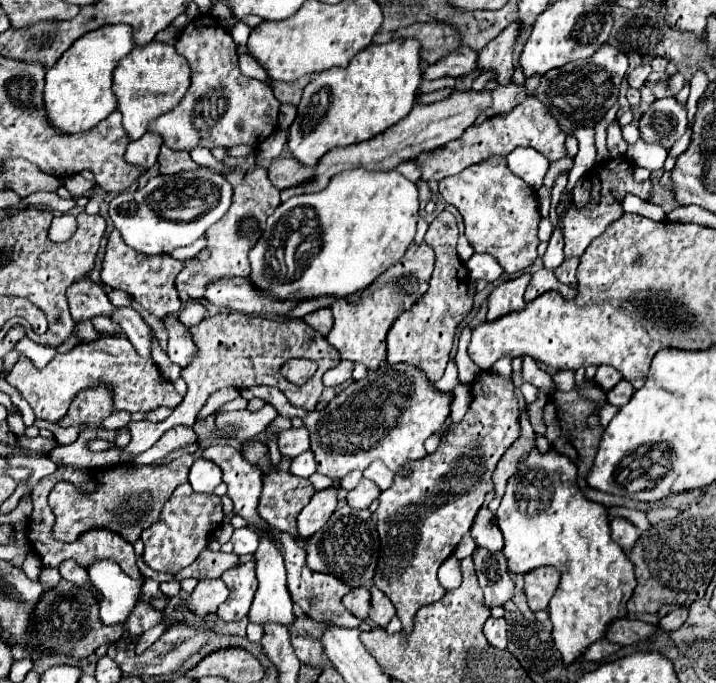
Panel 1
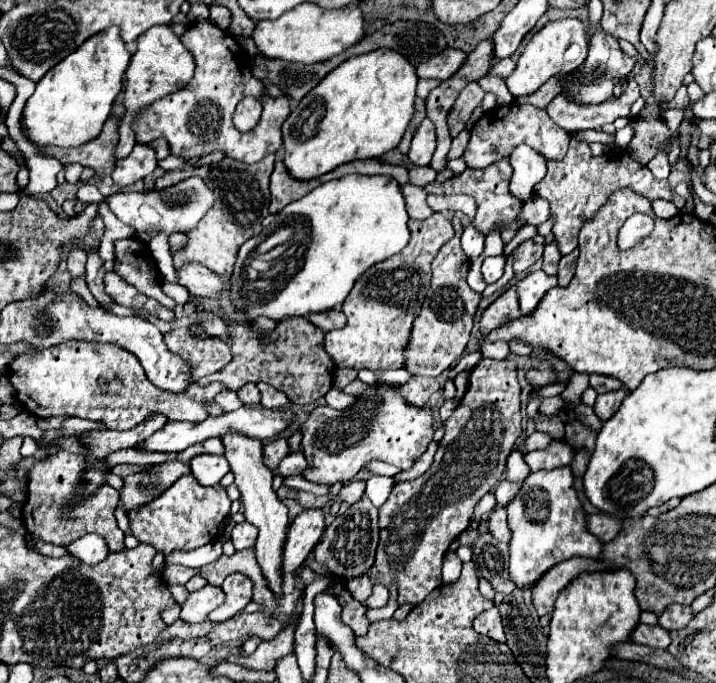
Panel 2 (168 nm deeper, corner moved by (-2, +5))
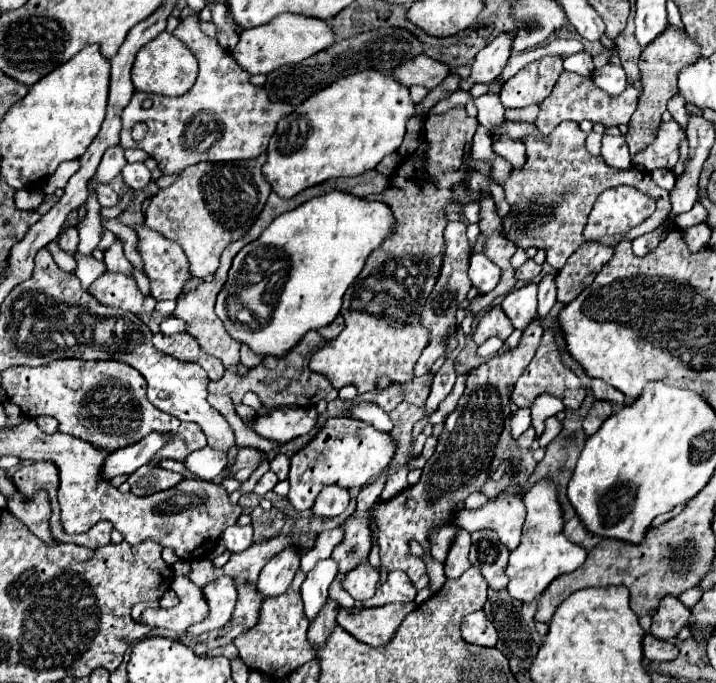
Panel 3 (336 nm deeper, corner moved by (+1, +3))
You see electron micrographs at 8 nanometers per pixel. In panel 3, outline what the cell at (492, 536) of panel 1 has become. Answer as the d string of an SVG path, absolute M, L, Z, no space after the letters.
M494 498L488 500L482 508L463 509L456 513L454 522L469 533L483 529L494 530L500 538L500 542L514 550L520 544L520 532L524 524L526 508L522 504L522 498Z

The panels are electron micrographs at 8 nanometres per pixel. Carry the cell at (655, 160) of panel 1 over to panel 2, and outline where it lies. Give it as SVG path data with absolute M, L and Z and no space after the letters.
M665 146L665 148L647 164L647 168L653 172L655 178L663 178L663 180L669 178L669 170L671 170L671 168L669 168L669 162L667 162L667 148L669 148L669 146Z

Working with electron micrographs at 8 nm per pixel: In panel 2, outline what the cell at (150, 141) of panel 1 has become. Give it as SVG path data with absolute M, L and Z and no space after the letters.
M137 144L131 152L131 156L123 158L117 162L115 172L113 172L113 182L117 186L129 186L135 184L137 180L143 180L157 168L157 158L155 150L143 144Z

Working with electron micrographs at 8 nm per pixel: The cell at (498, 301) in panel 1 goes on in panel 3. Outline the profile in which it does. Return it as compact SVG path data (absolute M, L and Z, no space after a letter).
M494 306L480 318L478 328L474 332L474 342L480 346L482 342L486 342L492 336L506 340L512 334L512 330L514 330L514 326L512 326L512 322L508 322L508 316L504 314L502 306Z

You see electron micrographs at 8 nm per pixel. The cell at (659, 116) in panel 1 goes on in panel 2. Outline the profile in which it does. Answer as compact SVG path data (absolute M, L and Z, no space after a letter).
M667 108L667 112L665 112L665 116L663 116L663 118L667 120L667 126L669 126L669 128L679 130L679 124L683 122L685 112L683 112L683 110L677 110L677 108Z

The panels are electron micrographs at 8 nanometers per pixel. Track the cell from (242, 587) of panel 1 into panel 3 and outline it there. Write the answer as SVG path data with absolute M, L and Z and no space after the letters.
M222 576L204 588L204 596L210 604L210 614L190 628L192 634L204 634L216 630L228 622L236 606L236 582L230 576Z

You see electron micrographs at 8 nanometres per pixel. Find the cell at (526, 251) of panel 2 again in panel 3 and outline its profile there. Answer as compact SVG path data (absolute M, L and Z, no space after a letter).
M526 260L518 270L516 270L516 278L520 282L530 282L532 278L536 278L540 274L542 266L538 266L534 260Z

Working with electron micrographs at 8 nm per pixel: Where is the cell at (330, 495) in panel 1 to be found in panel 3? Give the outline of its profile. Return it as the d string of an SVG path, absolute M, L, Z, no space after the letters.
M286 546L276 558L272 558L260 572L258 592L264 596L278 596L284 594L296 574L296 568L300 568L300 550L296 546Z

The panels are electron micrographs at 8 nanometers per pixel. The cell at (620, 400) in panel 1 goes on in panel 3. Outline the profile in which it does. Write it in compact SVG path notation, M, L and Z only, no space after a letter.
M596 400L594 406L588 410L588 416L584 418L584 432L586 432L586 436L592 436L610 414L612 414L612 404Z

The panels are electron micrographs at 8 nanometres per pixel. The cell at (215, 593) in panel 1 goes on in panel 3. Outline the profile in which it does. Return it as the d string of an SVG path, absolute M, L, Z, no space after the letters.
M176 576L172 588L178 594L180 604L170 610L146 608L142 614L142 624L154 628L168 628L174 632L186 632L192 624L208 616L208 602L204 602L202 588L198 588L184 576Z

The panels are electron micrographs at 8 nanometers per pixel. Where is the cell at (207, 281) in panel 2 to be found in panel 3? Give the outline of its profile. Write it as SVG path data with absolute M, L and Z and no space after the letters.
M140 224L136 226L138 234L138 250L144 260L144 270L146 276L150 278L150 288L152 296L156 300L168 300L168 298L178 298L182 292L186 292L186 284L192 280L192 272L188 270L188 258L182 252L182 248L176 242L168 242L164 236L158 232L150 230L148 226Z

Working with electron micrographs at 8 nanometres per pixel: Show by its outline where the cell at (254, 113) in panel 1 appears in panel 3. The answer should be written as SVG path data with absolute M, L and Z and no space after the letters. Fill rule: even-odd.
M188 16L182 20L174 30L174 36L182 40L198 58L200 72L196 84L180 98L134 92L130 104L122 112L120 146L146 150L158 162L158 168L164 170L164 174L178 174L198 162L250 160L264 154L278 120L290 114L292 106L284 106L280 102L274 104L270 102L268 94L264 94L264 88L252 86L248 80L250 74L236 64L232 54L200 30L198 16ZM146 98L152 100L150 110L142 108ZM134 122L148 124L148 134L140 142L134 142L130 136ZM206 142L210 142L210 148L206 148Z

